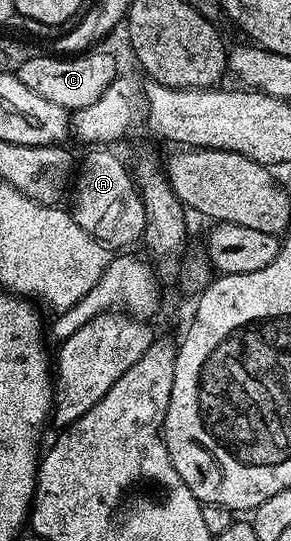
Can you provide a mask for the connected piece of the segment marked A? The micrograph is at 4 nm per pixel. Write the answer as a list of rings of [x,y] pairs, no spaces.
[[[94,148],[87,152],[90,153],[79,161],[74,176],[71,215],[99,245],[112,250],[127,249],[124,247],[143,239],[145,230],[145,210],[135,179],[111,149]]]

